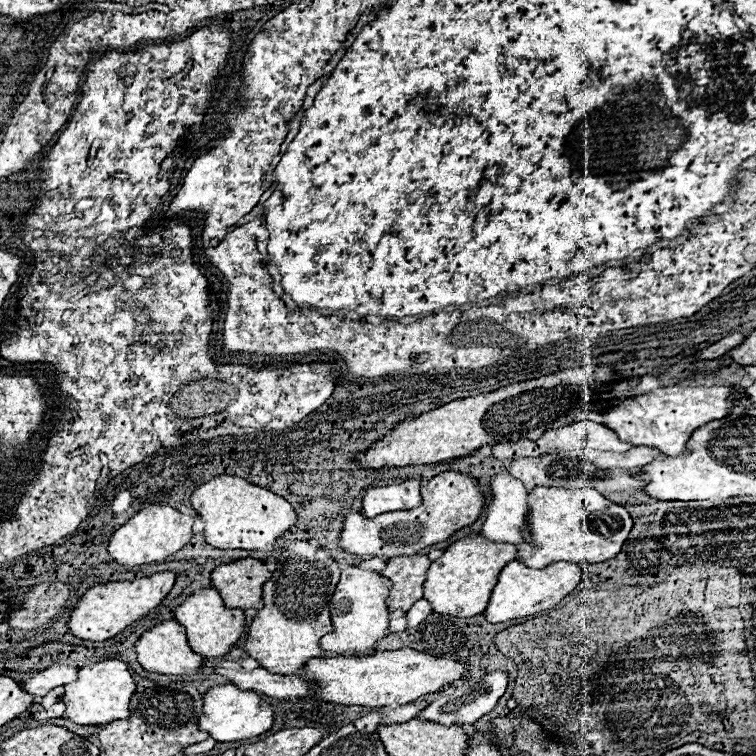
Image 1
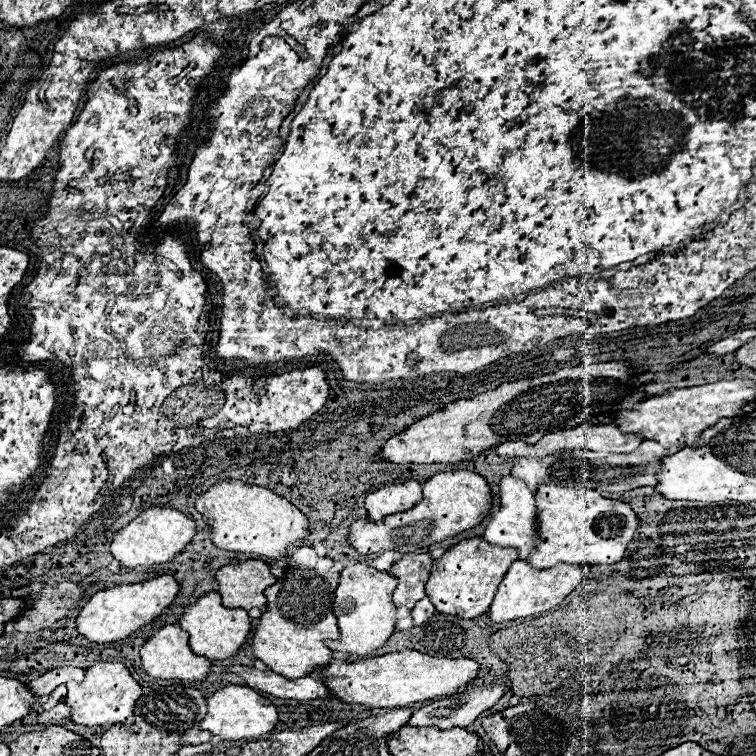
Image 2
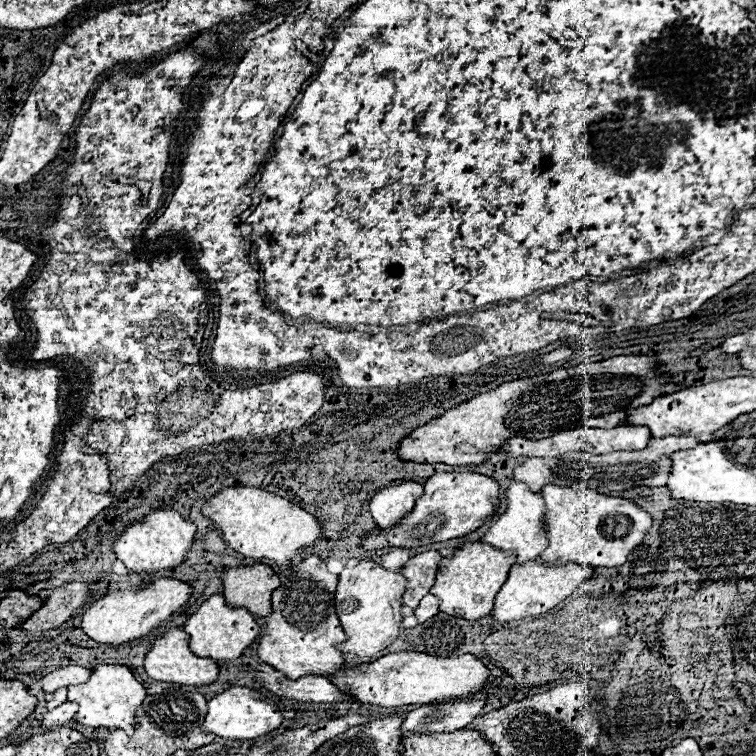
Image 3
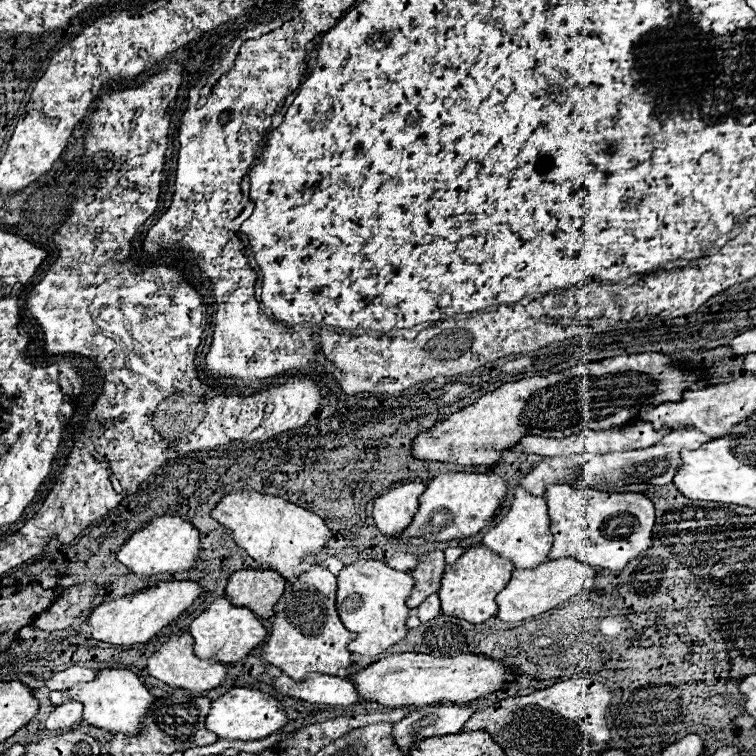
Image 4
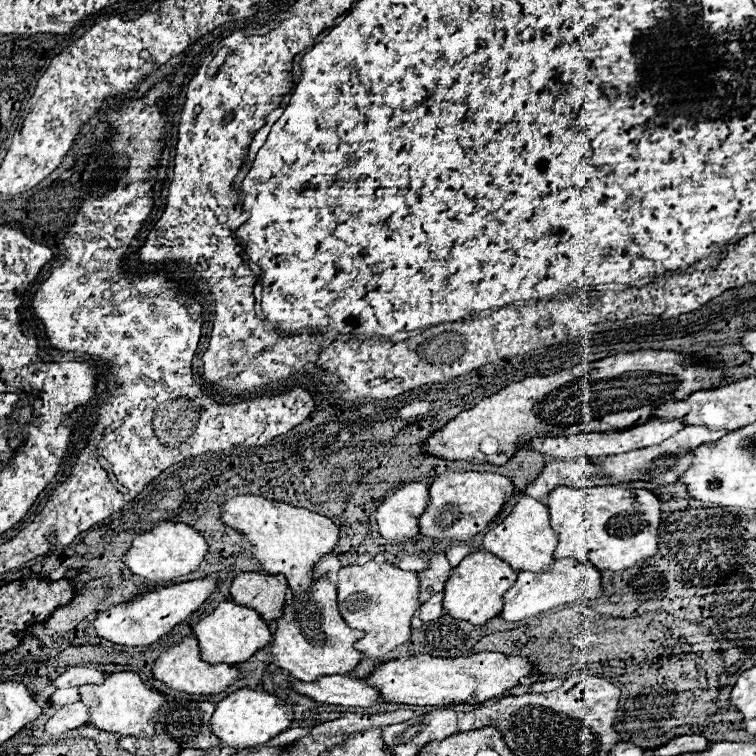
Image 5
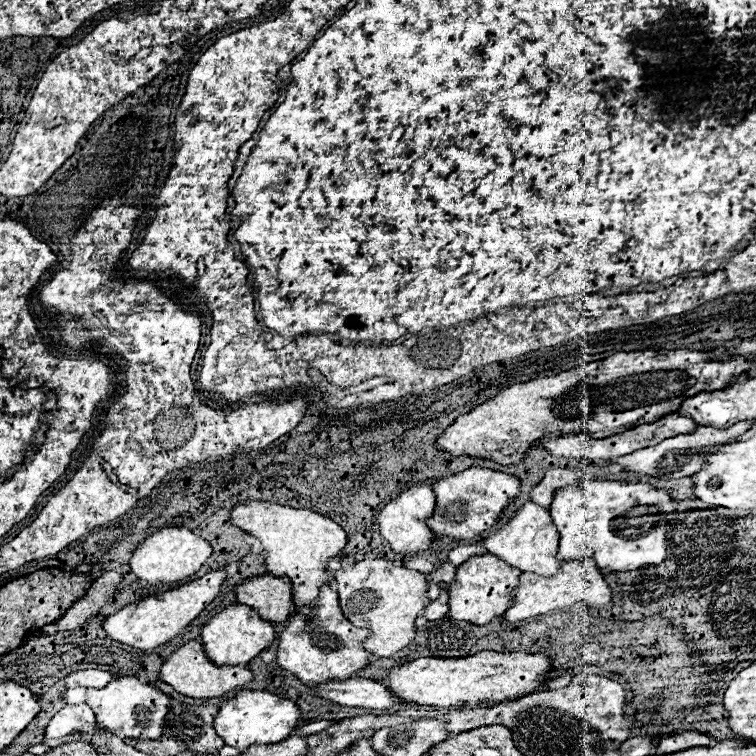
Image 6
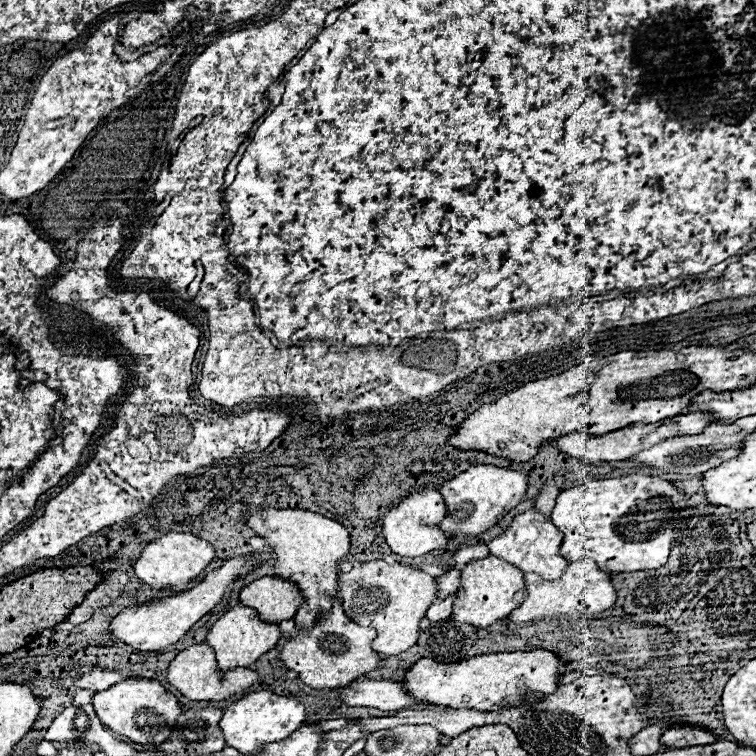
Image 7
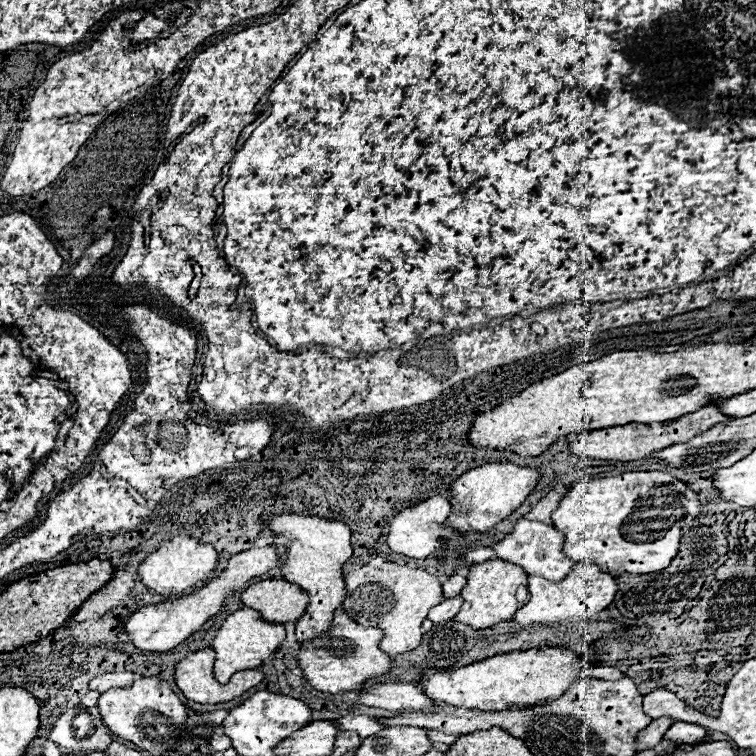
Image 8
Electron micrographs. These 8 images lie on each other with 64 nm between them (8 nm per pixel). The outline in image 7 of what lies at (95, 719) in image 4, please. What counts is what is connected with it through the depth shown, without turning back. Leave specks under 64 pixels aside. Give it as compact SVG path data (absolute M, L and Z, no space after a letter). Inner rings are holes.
M126 678L118 684L112 684L108 690L96 692L92 696L92 706L106 728L144 746L158 746L166 742L180 714L176 696L166 692L158 680L148 680L148 678Z

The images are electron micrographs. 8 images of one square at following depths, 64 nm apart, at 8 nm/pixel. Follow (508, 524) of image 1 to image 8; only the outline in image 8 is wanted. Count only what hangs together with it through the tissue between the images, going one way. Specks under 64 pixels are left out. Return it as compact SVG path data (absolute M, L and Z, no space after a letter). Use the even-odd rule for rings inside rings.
M522 516L514 524L512 532L506 534L492 548L500 560L512 562L512 564L524 568L528 574L536 574L546 580L560 582L566 578L566 574L570 574L570 570L574 566L574 562L562 554L562 546L564 546L564 534L560 530L556 530L552 524L542 524L538 520L528 520Z

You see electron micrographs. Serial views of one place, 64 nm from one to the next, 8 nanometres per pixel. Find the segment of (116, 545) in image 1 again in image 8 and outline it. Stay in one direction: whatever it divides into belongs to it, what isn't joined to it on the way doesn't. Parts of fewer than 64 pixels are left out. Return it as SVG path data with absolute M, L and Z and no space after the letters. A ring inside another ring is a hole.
M172 536L144 558L144 562L138 566L138 574L140 580L158 594L180 596L198 582L206 582L214 574L216 562L218 562L218 552L214 550L212 544L206 542L200 544L200 540L190 536Z

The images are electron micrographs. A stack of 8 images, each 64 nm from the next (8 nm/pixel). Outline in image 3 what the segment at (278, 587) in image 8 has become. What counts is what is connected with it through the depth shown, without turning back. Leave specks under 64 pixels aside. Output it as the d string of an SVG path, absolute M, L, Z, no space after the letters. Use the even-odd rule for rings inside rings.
M266 564L226 568L220 574L224 600L232 608L246 608L258 616L270 614L270 594L280 586L276 572Z

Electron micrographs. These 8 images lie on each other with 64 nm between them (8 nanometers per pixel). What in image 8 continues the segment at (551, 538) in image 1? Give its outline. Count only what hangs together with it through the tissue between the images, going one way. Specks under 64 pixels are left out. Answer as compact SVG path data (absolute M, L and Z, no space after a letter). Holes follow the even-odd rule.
M626 472L612 478L598 478L588 482L578 482L572 486L558 508L552 512L552 522L564 532L564 554L574 562L590 560L608 572L630 572L648 574L658 572L670 564L680 546L680 532L686 524L696 520L700 514L698 494L692 492L682 480L666 472Z

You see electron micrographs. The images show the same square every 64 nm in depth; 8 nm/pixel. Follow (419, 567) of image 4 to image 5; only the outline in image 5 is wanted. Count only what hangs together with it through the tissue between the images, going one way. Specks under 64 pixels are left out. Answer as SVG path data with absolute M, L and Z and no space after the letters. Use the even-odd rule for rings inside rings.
M434 554L428 562L428 568L418 572L418 580L420 580L420 602L426 602L432 594L442 592L444 584L448 580L450 574L450 564L446 560L444 554Z

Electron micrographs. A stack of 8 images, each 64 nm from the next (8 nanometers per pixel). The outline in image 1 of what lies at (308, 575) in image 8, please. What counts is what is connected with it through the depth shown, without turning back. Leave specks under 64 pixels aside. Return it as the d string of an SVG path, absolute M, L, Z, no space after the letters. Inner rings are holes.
M220 474L200 484L190 496L192 508L206 524L204 540L222 550L264 550L272 552L276 540L296 524L296 512L282 498L266 488L250 484L240 476Z

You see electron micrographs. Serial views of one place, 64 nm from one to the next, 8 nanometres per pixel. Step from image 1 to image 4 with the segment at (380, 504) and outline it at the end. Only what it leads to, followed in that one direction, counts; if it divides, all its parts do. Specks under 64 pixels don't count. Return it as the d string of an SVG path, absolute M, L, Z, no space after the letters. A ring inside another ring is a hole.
M408 482L378 496L372 508L378 530L386 536L406 530L418 510L418 498L422 496L424 488L426 486L420 482Z

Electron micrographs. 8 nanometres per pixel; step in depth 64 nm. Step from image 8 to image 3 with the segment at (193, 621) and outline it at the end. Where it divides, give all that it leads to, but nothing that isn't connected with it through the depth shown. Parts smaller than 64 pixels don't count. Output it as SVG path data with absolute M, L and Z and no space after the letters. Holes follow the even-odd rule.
M158 578L156 582L142 584L138 588L116 590L98 598L84 610L80 628L84 630L84 634L88 634L88 638L100 644L124 644L134 638L144 638L152 628L168 620L174 610L184 606L190 594L192 588L186 582L174 578Z

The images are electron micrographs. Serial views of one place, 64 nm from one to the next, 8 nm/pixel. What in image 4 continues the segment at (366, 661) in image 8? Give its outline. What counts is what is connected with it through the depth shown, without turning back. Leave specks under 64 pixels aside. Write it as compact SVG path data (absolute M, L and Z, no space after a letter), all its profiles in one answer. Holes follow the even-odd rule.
M310 564L294 582L286 582L286 590L274 606L276 616L270 620L270 634L262 644L262 658L296 682L310 672L336 676L340 668L348 668L352 660L346 646L352 634L340 622L334 602L336 576L320 564Z

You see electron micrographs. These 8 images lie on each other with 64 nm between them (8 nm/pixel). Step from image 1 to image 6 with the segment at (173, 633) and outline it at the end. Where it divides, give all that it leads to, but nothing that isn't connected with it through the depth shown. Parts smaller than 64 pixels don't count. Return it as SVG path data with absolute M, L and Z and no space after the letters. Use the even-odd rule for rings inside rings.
M190 640L164 660L164 664L160 668L160 678L184 696L190 696L190 698L216 698L216 696L222 696L222 694L226 694L228 690L232 690L236 686L242 686L242 684L250 682L252 672L248 668L242 668L242 666L216 666L214 662L210 662L206 658L202 644L196 642L196 640Z

